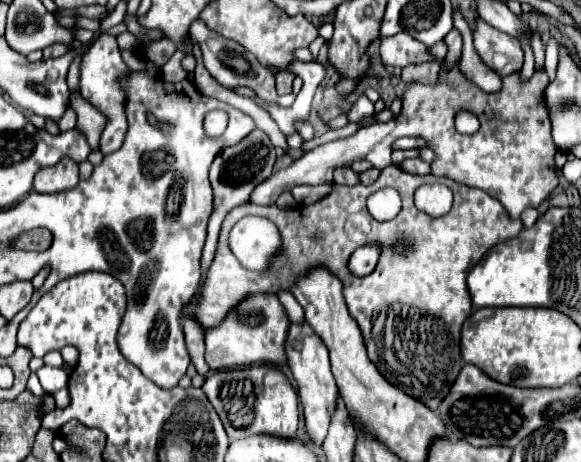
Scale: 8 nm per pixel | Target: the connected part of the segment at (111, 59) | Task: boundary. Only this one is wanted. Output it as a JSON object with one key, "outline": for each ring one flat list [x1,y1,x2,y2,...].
{"outline":[[100,34,98,40,82,54,82,62,80,62,80,96,84,100,88,100,96,110,100,110,108,122,106,128,102,132,100,138,100,152,112,154,116,152,122,142,124,142,124,134,126,134,126,114,124,114,124,92,120,92,118,86,118,78,124,76,124,72,128,72,128,66,124,64,122,56,120,56,120,48,116,44,116,38,112,34]]}

